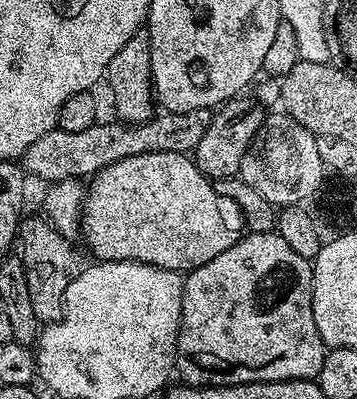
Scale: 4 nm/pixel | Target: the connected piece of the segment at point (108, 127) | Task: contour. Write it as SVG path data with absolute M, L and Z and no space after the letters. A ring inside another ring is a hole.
M203 107L193 111L156 113L144 123L98 121L90 129L82 129L79 133L53 129L38 137L38 141L26 149L22 156L22 167L31 178L33 175L36 179L45 179L45 184L51 185L63 179L83 180L106 169L106 165L114 165L114 161L138 157L142 153L192 153L195 152L198 141L202 141L202 133L206 133L212 116L213 112Z

